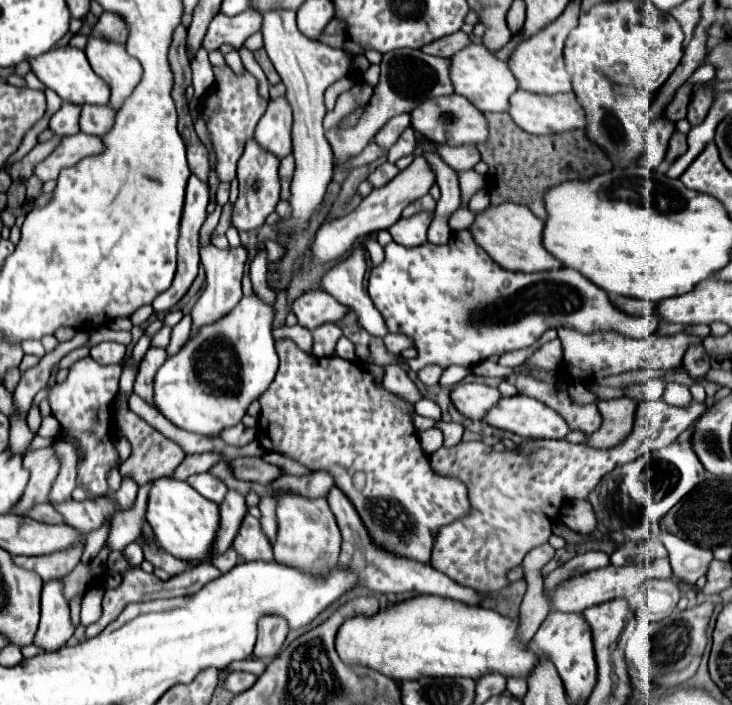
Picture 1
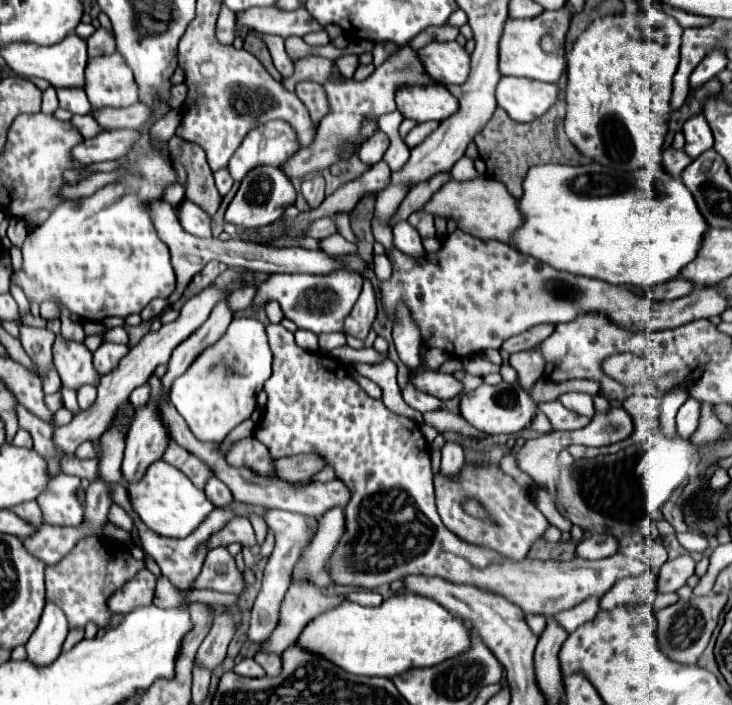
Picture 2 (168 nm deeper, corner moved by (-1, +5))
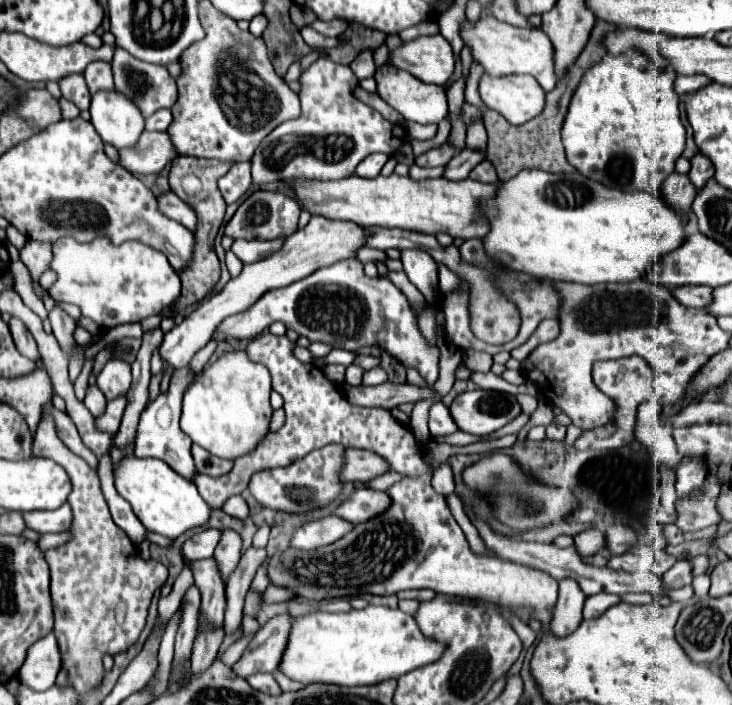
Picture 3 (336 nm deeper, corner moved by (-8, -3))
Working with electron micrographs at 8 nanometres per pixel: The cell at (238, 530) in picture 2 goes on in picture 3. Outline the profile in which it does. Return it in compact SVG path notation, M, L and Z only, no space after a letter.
M204 529L196 533L192 539L188 539L182 547L182 559L184 561L196 561L196 559L208 559L214 555L214 549L220 541L220 531L218 529Z

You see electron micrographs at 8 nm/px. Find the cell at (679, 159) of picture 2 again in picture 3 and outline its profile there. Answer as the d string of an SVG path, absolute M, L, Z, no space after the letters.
M672 173L664 181L660 193L664 195L666 203L672 203L672 207L680 207L680 211L688 211L688 215L692 215L690 207L692 207L692 199L696 197L696 189L686 175Z

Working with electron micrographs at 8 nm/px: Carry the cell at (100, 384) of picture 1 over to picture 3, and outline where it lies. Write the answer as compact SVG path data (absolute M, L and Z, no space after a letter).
M54 305L54 309L48 313L48 319L52 323L52 333L58 339L62 351L70 353L70 347L74 345L72 333L76 329L76 321L64 309L60 309L58 305Z

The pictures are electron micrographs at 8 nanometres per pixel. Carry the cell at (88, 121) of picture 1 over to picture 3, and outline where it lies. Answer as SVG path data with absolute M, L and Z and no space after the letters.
M160 109L152 117L146 119L146 129L148 131L166 131L170 123L172 123L172 111L170 109Z

